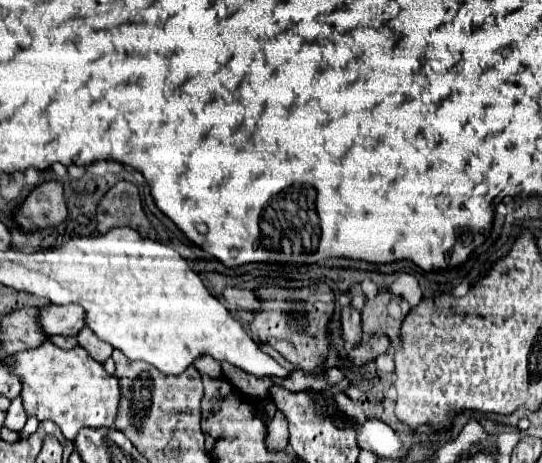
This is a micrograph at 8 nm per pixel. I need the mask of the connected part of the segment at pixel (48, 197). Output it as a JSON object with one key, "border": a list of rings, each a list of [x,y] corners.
{"border":[[[58,181],[42,183],[40,187],[32,189],[20,211],[16,213],[16,221],[26,229],[38,229],[38,227],[50,227],[58,225],[66,219],[66,205],[62,195],[62,185]]]}

